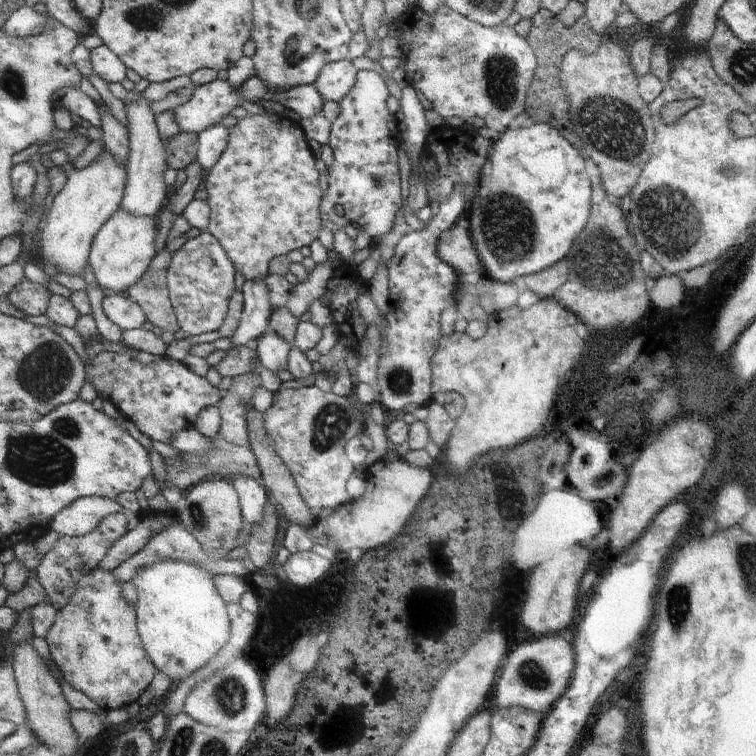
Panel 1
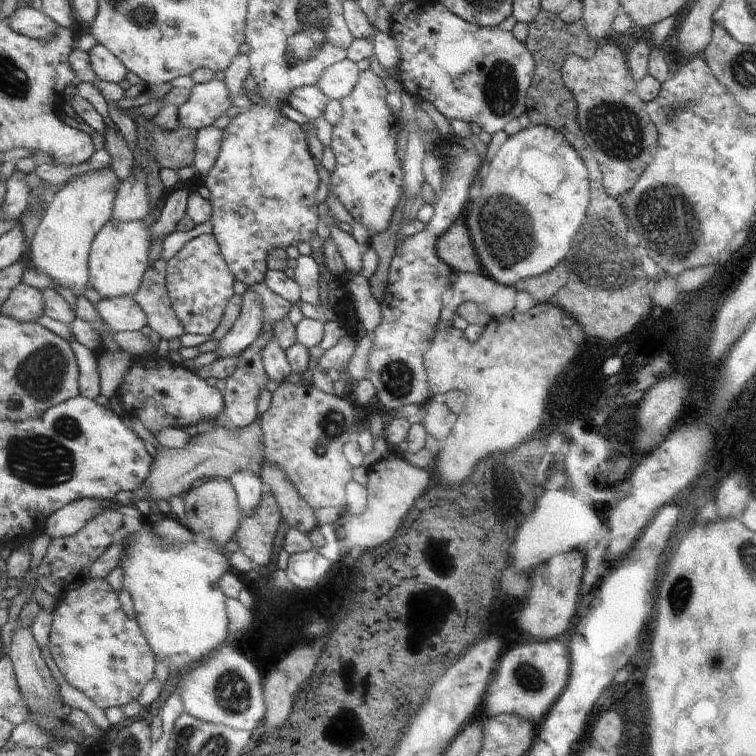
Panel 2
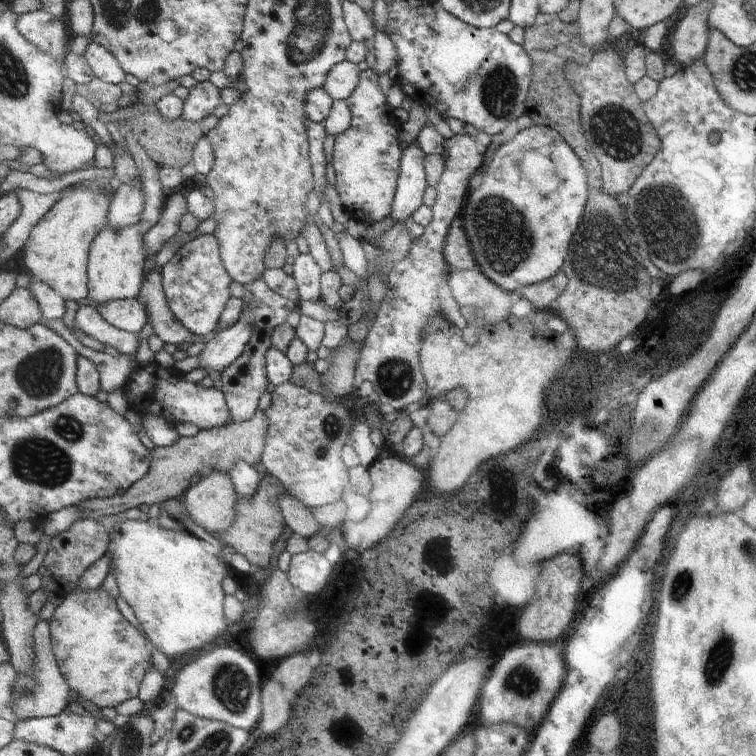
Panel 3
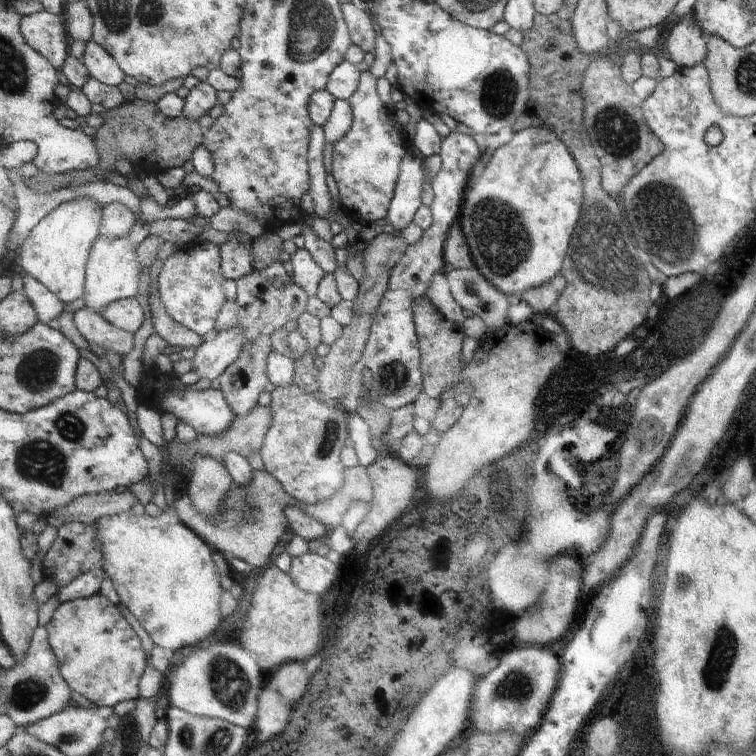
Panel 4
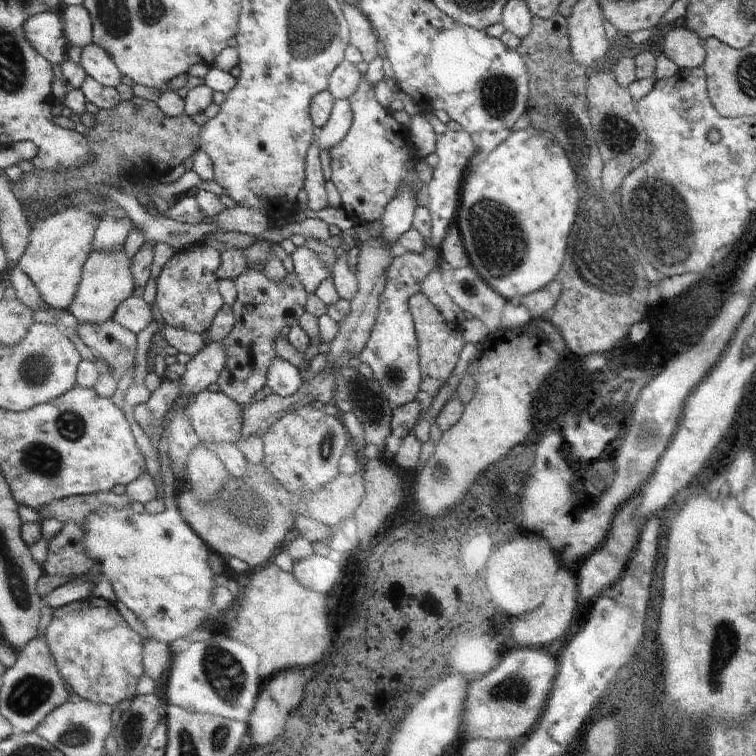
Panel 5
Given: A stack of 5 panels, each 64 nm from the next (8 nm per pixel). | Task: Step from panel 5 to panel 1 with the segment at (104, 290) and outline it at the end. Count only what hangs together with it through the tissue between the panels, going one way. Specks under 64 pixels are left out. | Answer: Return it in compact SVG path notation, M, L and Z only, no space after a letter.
M123 208L113 214L101 227L100 233L97 234L92 244L90 266L97 284L111 292L129 291L131 286L135 286L148 272L152 260L156 257L157 230L158 225L155 224L153 216L129 214L129 210L125 212Z

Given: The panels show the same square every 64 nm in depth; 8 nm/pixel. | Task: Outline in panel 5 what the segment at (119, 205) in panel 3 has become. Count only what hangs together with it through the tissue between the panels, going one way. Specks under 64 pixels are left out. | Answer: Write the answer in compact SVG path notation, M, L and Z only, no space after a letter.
M109 208L101 214L99 228L93 240L94 250L117 251L125 246L129 232L133 230L133 223L129 216L115 218L108 214Z

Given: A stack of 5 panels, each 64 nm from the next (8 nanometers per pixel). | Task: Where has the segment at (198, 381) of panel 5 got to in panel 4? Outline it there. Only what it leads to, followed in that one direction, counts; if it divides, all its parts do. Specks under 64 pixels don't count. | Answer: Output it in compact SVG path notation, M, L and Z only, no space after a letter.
M235 326L204 342L193 357L192 371L202 380L217 380L239 358L245 334Z

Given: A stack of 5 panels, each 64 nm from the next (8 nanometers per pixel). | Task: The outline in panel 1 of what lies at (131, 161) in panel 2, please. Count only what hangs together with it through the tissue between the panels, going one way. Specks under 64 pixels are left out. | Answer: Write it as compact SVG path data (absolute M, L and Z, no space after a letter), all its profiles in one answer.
M104 103L99 106L99 114L103 118L103 148L109 150L109 152L113 152L115 158L119 158L125 166L128 166L131 147L130 132L127 126L122 126Z

